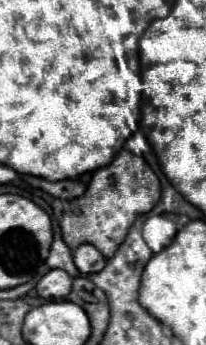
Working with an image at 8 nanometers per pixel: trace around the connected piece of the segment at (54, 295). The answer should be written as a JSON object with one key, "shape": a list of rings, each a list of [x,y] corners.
{"shape":[[[50,269],[36,285],[42,299],[64,299],[70,293],[72,277],[62,269]]]}

